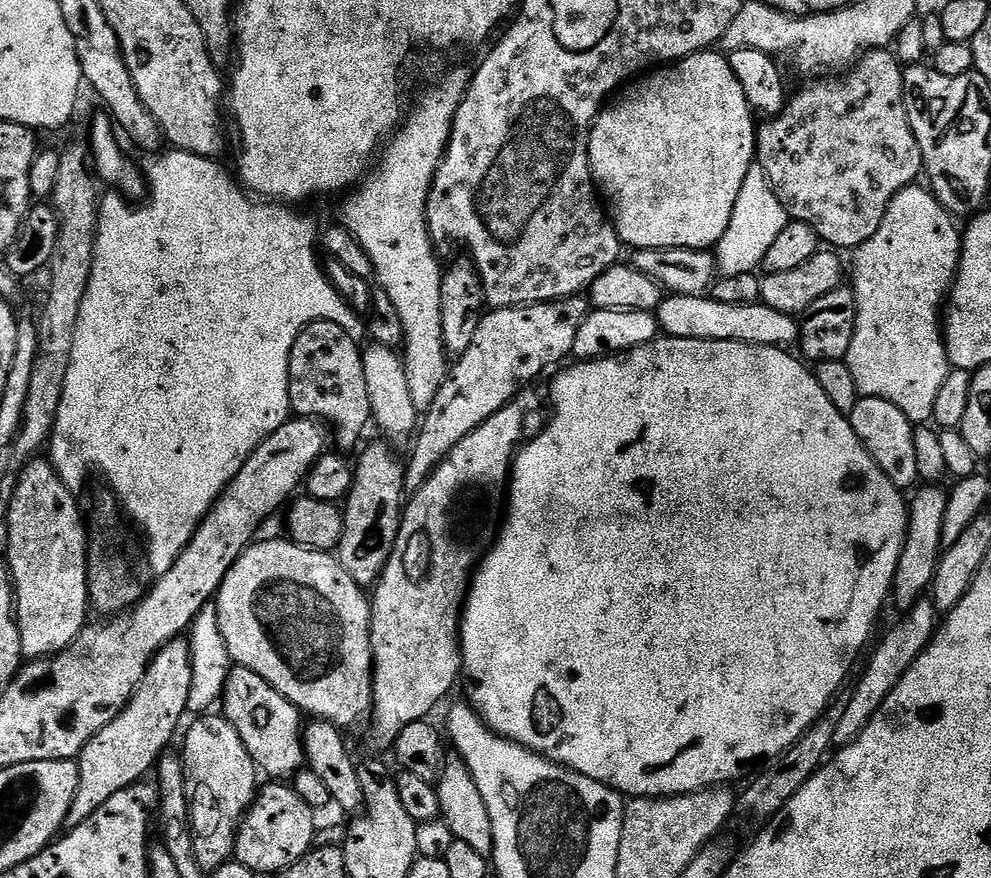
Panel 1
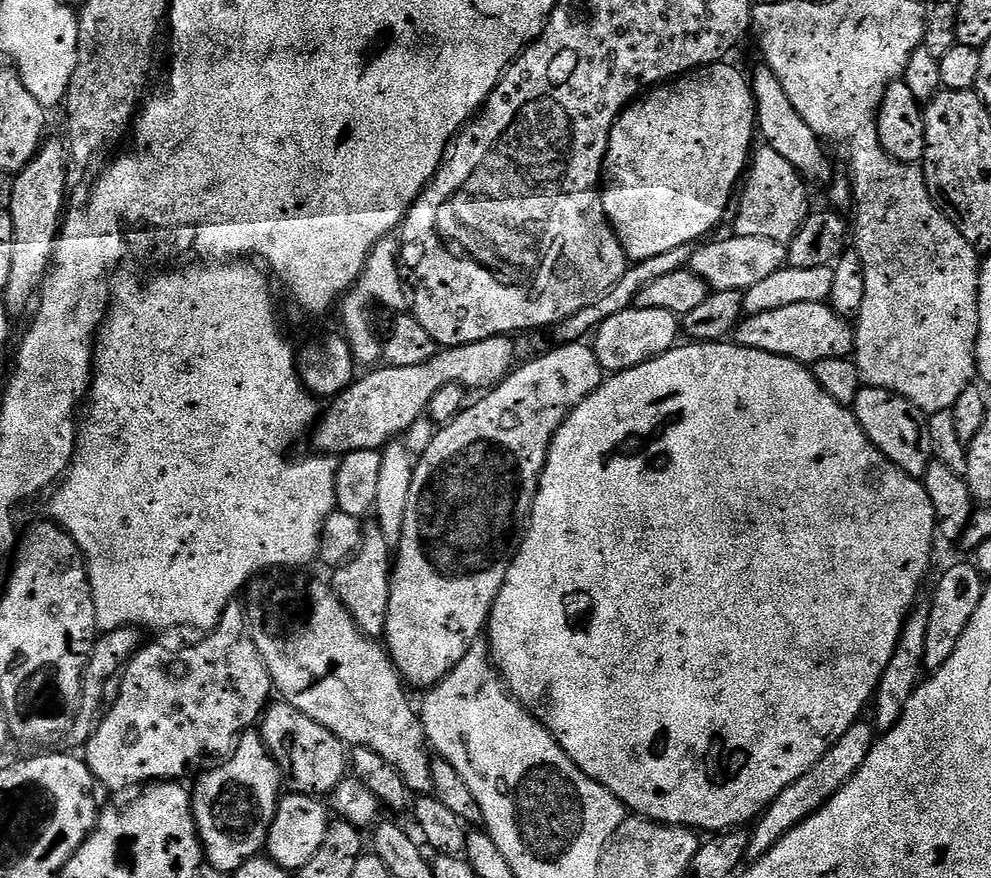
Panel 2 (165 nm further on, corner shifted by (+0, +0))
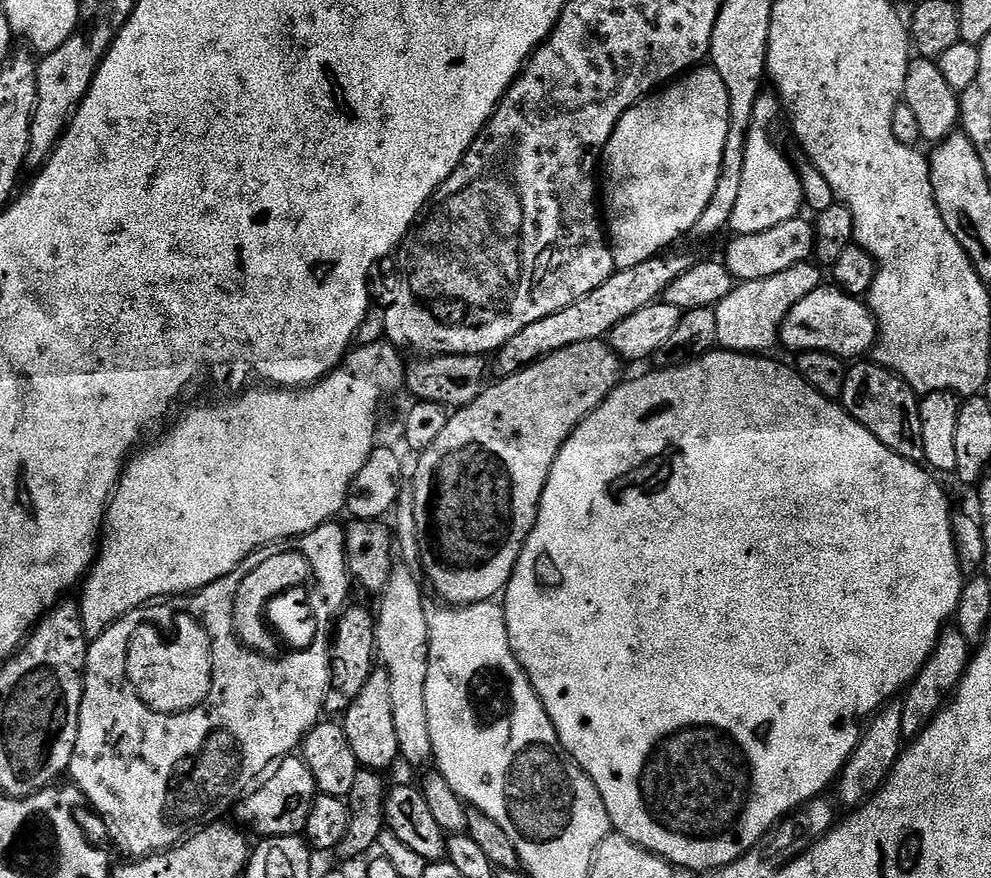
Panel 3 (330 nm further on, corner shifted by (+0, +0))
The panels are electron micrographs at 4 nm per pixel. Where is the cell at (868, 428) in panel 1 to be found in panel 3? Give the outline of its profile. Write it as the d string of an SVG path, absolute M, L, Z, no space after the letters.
M856 362L846 374L846 390L842 390L839 403L849 416L854 417L882 446L894 450L907 460L923 461L922 418L920 417L920 400L918 393L901 377L896 376L889 368L883 368L875 362Z

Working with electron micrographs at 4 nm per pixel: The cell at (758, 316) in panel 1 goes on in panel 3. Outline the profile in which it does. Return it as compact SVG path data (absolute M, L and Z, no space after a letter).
M821 286L790 310L780 327L779 343L785 344L792 354L829 352L841 358L864 358L875 349L877 335L876 320L863 299L848 296L835 286Z

